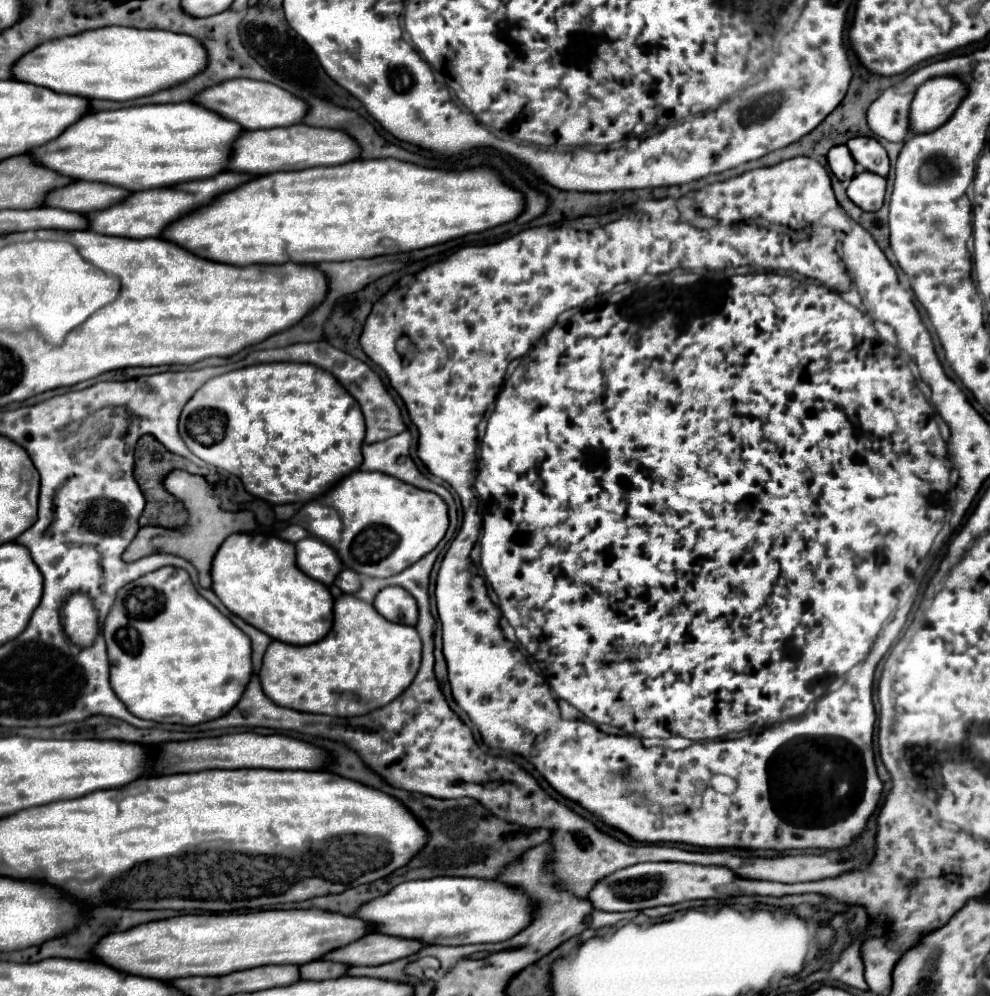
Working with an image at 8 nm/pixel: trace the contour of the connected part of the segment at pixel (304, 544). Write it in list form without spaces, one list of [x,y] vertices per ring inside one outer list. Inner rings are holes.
[[[306,536],[294,546],[296,546],[298,568],[310,578],[330,586],[338,576],[338,572],[342,570],[342,562],[336,556],[336,552],[332,552],[328,544],[324,544],[322,540],[316,540],[314,536]]]

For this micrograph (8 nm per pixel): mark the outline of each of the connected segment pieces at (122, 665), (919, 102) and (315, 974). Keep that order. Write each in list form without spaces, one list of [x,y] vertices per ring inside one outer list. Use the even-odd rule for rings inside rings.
[[[164,566],[118,590],[102,634],[110,660],[110,684],[126,708],[144,720],[194,726],[224,716],[240,700],[250,676],[250,640],[218,608],[198,594],[190,576],[182,568]]]
[[[932,78],[924,82],[910,108],[910,134],[928,134],[940,128],[966,96],[966,86],[958,78]]]
[[[316,960],[300,966],[300,976],[304,980],[328,980],[328,978],[340,978],[348,972],[348,964],[344,962],[332,962],[332,960]]]

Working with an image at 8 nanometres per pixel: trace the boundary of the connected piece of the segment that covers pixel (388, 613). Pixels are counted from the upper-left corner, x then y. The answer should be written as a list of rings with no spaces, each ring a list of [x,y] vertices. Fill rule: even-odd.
[[[400,586],[382,588],[374,598],[374,608],[392,622],[414,626],[418,620],[416,600]]]

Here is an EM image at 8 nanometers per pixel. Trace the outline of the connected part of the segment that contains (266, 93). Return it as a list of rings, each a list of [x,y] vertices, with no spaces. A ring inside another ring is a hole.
[[[236,78],[236,80],[228,80],[224,84],[206,88],[194,100],[196,100],[196,104],[204,104],[206,108],[220,112],[222,116],[232,116],[232,120],[240,120],[240,124],[244,124],[244,128],[248,128],[248,130],[300,124],[304,120],[304,116],[308,114],[308,104],[300,96],[296,96],[276,84],[248,80],[248,78]]]

